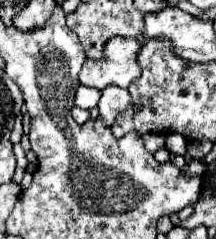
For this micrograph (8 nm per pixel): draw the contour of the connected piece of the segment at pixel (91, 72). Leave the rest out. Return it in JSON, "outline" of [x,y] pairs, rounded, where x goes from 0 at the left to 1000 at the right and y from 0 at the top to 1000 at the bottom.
{"outline":[[[523,155],[486,188],[486,238],[458,255],[394,255],[366,339],[375,356],[486,372],[495,356],[597,364],[616,331],[653,314],[653,280],[634,272],[634,222],[653,205],[653,172],[588,155]]]}

